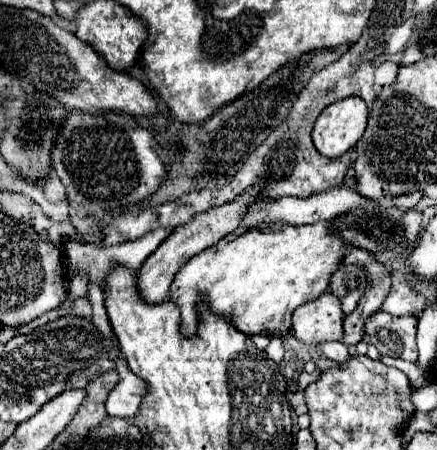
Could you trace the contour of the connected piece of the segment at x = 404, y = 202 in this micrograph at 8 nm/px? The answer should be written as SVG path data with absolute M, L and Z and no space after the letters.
M413 192L413 194L401 196L401 198L385 198L383 204L391 204L391 202L393 202L395 208L403 208L403 210L407 210L407 208L413 208L413 206L417 204L419 196L421 196L421 192Z

